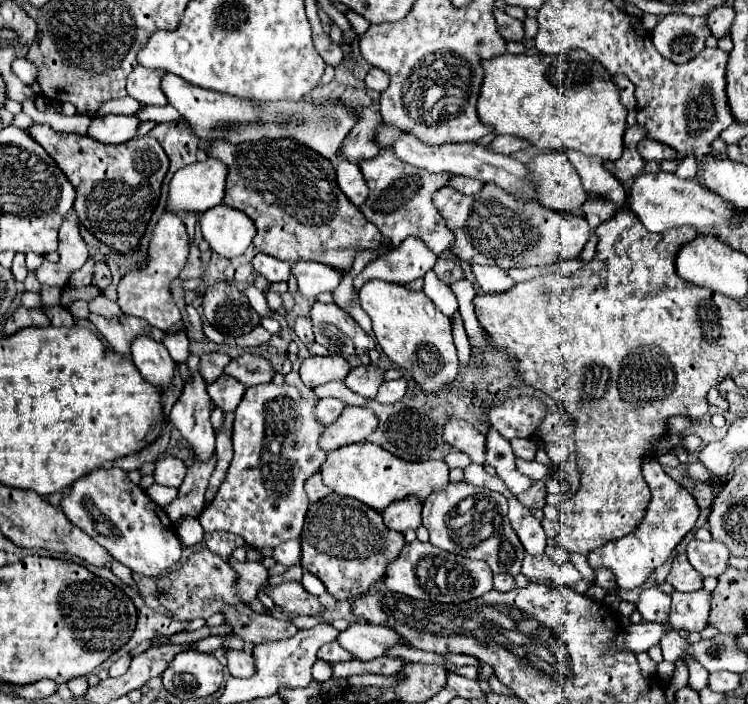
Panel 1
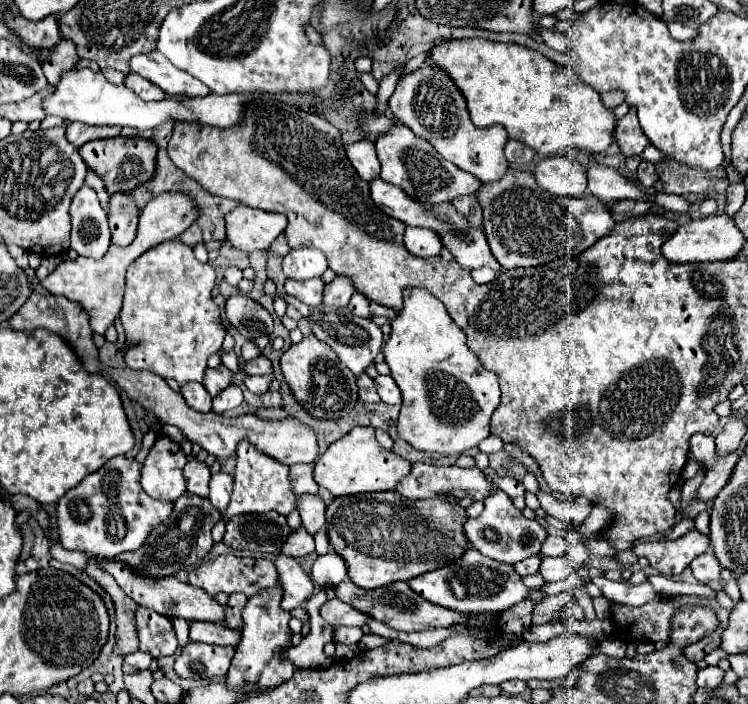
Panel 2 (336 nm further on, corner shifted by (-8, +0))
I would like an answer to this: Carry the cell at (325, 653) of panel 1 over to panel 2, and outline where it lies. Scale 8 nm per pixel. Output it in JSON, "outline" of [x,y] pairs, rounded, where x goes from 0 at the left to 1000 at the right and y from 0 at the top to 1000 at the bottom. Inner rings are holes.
{"outline":[[[452,891],[449,893],[449,911],[455,913],[481,913],[484,908],[484,893],[476,893],[476,891]]]}

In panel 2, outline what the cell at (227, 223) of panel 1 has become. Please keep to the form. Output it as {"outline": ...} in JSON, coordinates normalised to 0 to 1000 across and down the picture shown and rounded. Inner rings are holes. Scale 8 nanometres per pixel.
{"outline":[[[318,291],[302,305],[302,334],[310,351],[337,359],[353,357],[382,325],[385,311],[374,303]]]}

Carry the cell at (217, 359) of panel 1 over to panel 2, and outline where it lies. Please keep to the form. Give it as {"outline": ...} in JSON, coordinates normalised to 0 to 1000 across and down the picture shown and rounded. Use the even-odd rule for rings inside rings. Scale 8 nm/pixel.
{"outline":[[[291,518],[289,524],[275,524],[273,541],[270,541],[270,547],[275,550],[275,555],[283,564],[289,564],[294,555],[299,555],[307,544],[310,544],[310,530],[299,518]]]}

